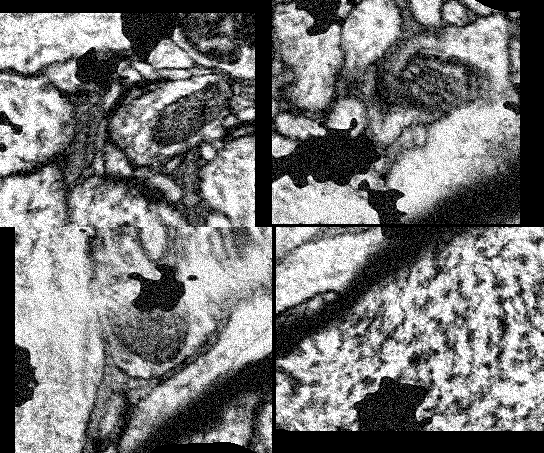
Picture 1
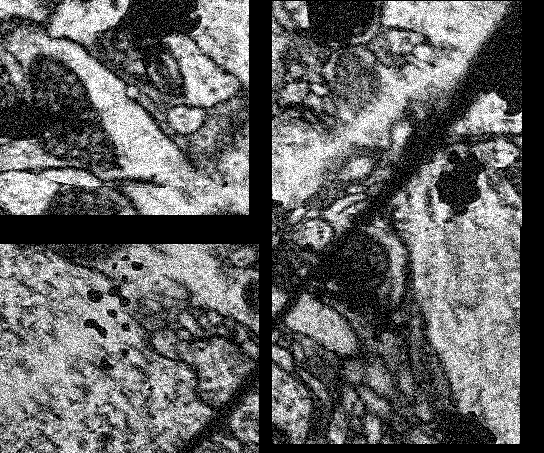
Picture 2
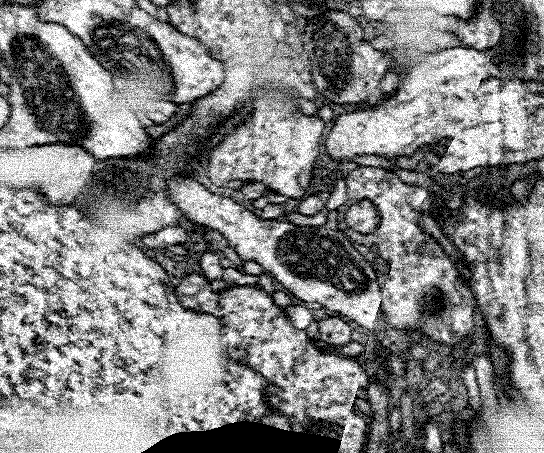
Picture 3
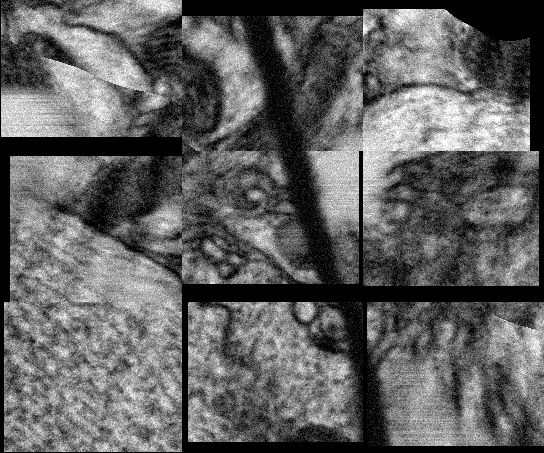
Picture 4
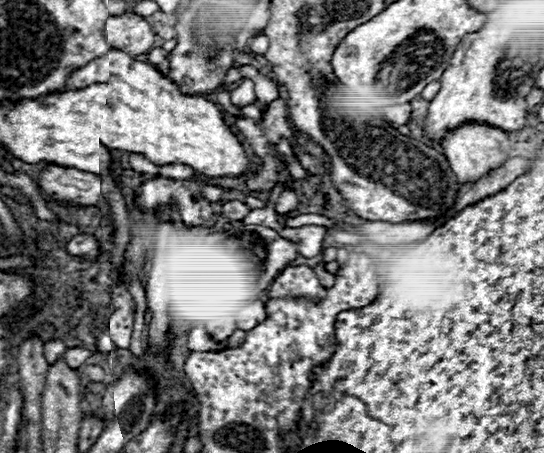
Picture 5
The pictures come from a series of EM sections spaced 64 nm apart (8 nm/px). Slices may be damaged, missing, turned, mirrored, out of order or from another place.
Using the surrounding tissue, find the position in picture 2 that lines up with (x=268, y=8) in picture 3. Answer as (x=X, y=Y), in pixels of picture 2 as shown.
(x=285, y=27)

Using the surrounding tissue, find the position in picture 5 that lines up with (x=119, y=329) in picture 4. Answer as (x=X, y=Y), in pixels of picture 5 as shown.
(x=424, y=328)

